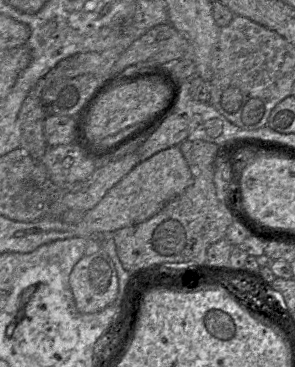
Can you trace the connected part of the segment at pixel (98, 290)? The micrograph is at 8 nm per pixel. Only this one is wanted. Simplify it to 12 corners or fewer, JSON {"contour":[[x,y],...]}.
{"contour":[[103,249],[74,265],[69,285],[80,312],[104,309],[118,276]]}

